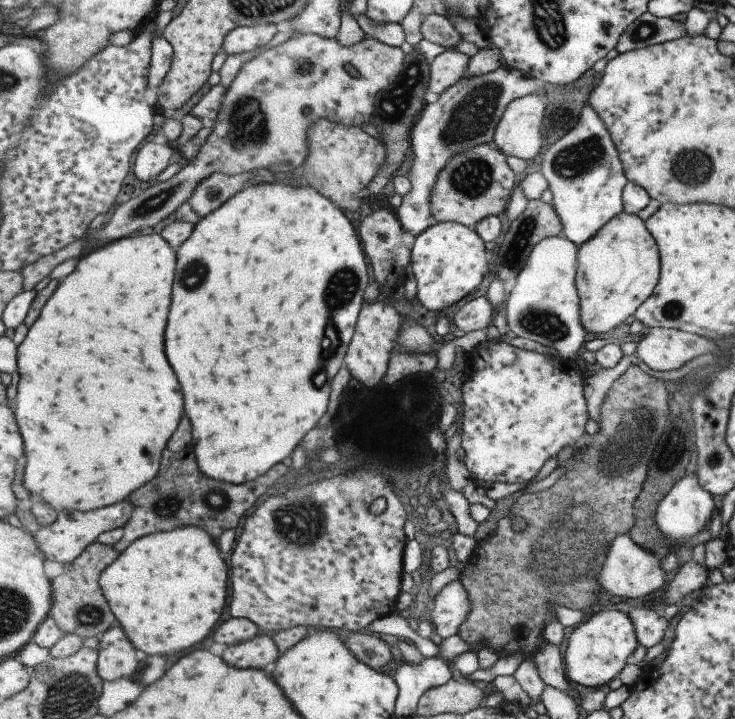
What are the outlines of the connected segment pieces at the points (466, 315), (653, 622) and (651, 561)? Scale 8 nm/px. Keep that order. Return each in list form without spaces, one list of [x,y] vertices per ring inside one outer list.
[[[484,296],[478,297],[463,305],[454,318],[456,326],[466,332],[489,328],[489,322],[493,321],[493,306]]]
[[[639,606],[629,610],[630,617],[634,620],[636,632],[641,645],[651,648],[655,646],[667,628],[667,620],[655,614],[655,610]]]
[[[631,534],[619,535],[609,548],[603,572],[600,572],[600,583],[604,586],[606,599],[614,596],[619,598],[643,598],[659,590],[665,582],[665,572],[661,570],[661,559],[654,552],[637,544]]]

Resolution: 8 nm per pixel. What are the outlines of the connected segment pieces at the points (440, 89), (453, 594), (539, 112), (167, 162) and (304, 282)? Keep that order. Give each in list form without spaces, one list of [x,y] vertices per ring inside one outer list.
[[[448,50],[431,62],[430,88],[432,92],[443,94],[457,84],[466,74],[470,56],[457,50]]]
[[[460,579],[449,583],[437,594],[431,612],[435,633],[446,639],[458,634],[473,608],[470,594]]]
[[[545,94],[517,98],[497,124],[493,142],[505,156],[533,160],[543,146]]]
[[[150,141],[136,152],[134,174],[141,181],[153,184],[158,176],[173,163],[173,152],[176,147],[169,142],[159,144]]]
[[[277,180],[273,183],[258,183],[256,185],[248,185],[241,192],[238,192],[231,200],[228,200],[220,209],[214,210],[211,214],[202,217],[195,225],[195,230],[190,239],[177,250],[179,280],[175,280],[175,300],[171,304],[171,320],[167,326],[167,356],[171,360],[171,364],[175,364],[175,372],[179,372],[179,380],[183,384],[183,392],[185,392],[185,404],[187,404],[187,414],[193,422],[193,436],[195,436],[195,452],[197,452],[198,463],[202,471],[211,478],[222,480],[233,484],[249,483],[257,480],[260,476],[267,474],[276,464],[279,464],[293,454],[293,450],[299,446],[310,432],[318,426],[319,421],[327,414],[330,408],[330,396],[333,388],[333,378],[338,375],[346,362],[346,354],[350,347],[351,341],[354,339],[356,328],[358,327],[359,317],[363,310],[363,296],[365,290],[371,282],[369,276],[369,268],[367,268],[368,258],[363,252],[359,234],[353,226],[353,222],[349,218],[345,218],[343,210],[339,208],[331,199],[323,196],[318,190],[315,190],[310,184],[306,186],[293,186],[289,184],[279,184]]]

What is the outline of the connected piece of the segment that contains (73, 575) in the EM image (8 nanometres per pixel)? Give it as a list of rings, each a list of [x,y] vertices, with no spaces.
[[[98,540],[90,544],[77,560],[63,566],[63,572],[53,578],[54,603],[50,616],[53,617],[64,634],[78,634],[83,638],[100,638],[117,624],[118,618],[111,610],[107,597],[103,594],[100,579],[102,572],[118,558],[120,553],[114,545],[106,545]]]

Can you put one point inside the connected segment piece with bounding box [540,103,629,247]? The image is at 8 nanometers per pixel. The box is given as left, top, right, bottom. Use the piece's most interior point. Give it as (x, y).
(587, 178)

